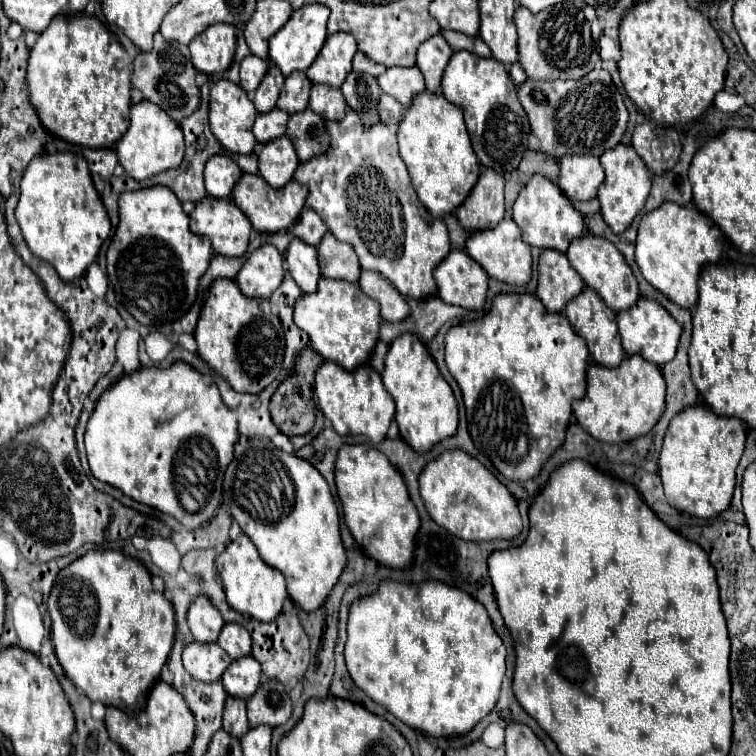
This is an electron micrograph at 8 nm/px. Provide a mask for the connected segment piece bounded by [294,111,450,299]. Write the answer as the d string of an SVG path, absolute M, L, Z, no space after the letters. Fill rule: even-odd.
M348 111L342 121L326 123L326 127L328 135L332 135L332 147L328 149L328 155L300 163L294 175L294 181L300 181L310 189L306 203L314 207L320 217L324 217L324 223L328 225L330 233L336 235L336 239L354 247L362 269L384 275L404 297L426 299L428 295L436 295L436 281L432 271L450 253L448 231L440 219L432 219L420 205L406 165L398 155L396 135L382 123L364 129L360 117L354 111Z

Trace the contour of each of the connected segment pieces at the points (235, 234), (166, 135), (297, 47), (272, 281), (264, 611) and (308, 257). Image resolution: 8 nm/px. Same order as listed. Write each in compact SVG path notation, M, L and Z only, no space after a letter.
M204 197L190 213L190 229L196 235L210 237L216 253L240 257L248 249L252 225L234 201Z
M138 103L130 109L130 127L124 133L124 137L116 143L118 161L124 167L124 171L134 177L136 181L144 181L156 173L168 171L172 167L178 167L184 159L184 137L180 131L180 125L174 119L168 119L160 107L154 103Z
M312 3L296 9L286 25L270 39L270 59L276 63L276 67L282 71L284 77L288 77L292 71L306 71L316 55L320 53L324 41L326 41L326 23L328 23L328 7Z
M264 245L256 249L240 269L236 285L248 297L268 299L284 279L282 261L284 257L274 245Z
M244 533L236 541L232 541L224 549L224 553L220 553L216 557L216 567L218 567L218 575L222 577L228 605L232 609L236 609L244 615L250 615L254 619L260 619L260 621L272 621L276 615L280 615L282 605L288 599L286 579L278 569L266 565L260 559L254 543Z
M294 239L286 251L286 263L290 275L296 279L298 287L304 293L314 293L318 289L320 265L316 247L306 245L300 239Z

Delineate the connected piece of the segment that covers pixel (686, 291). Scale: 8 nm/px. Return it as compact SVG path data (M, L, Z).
M664 203L664 207L646 213L638 225L636 265L644 279L672 303L694 309L698 303L698 277L704 267L718 263L722 243L724 233L704 213L676 207L676 203Z

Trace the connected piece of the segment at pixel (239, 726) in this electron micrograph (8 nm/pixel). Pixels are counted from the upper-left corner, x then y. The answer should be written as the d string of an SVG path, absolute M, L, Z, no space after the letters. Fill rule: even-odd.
M228 697L226 699L222 729L228 731L236 739L242 739L246 735L246 731L250 729L248 719L246 719L246 707L244 707L244 703L246 703L244 699L236 699L236 697Z

